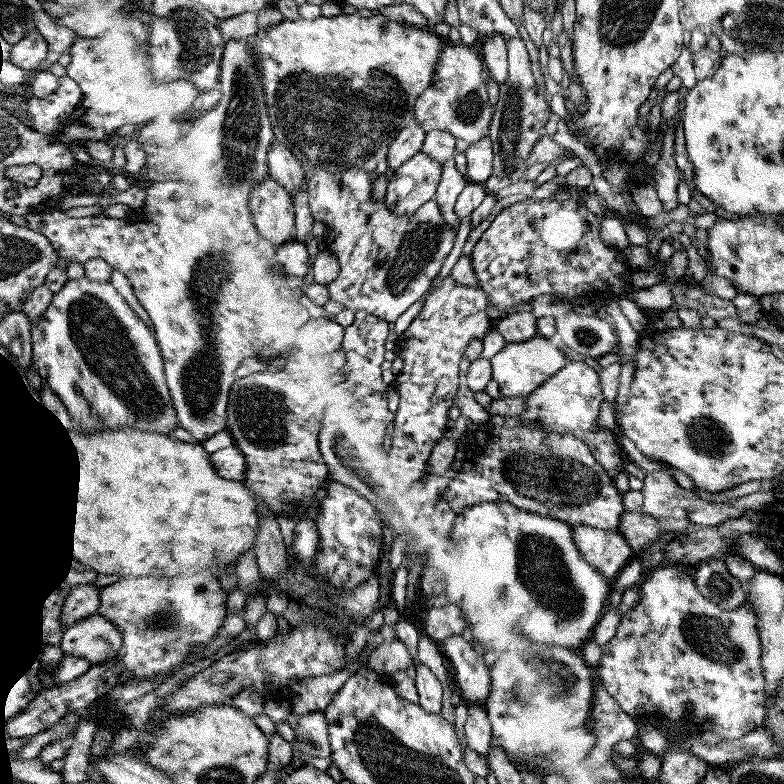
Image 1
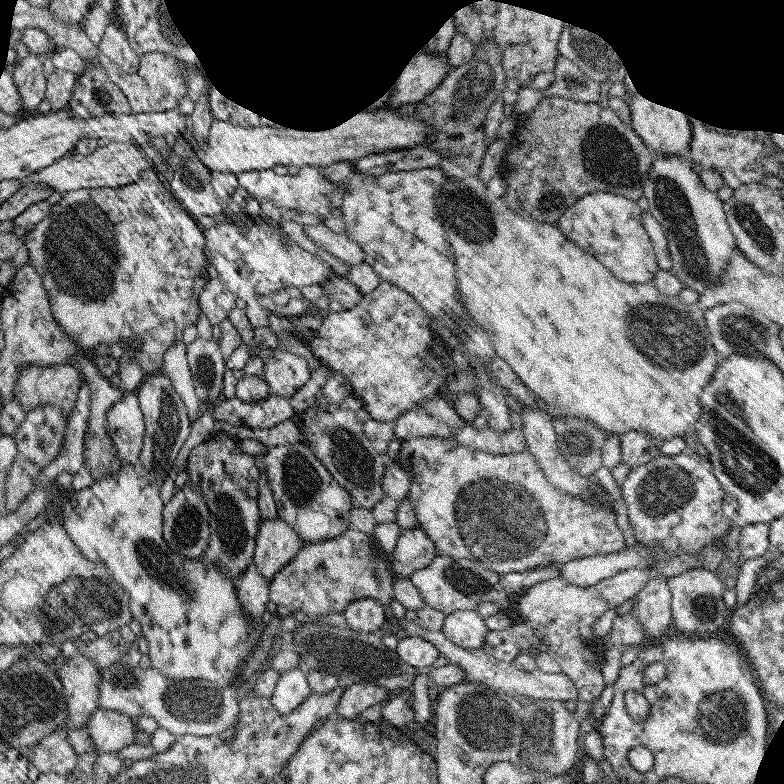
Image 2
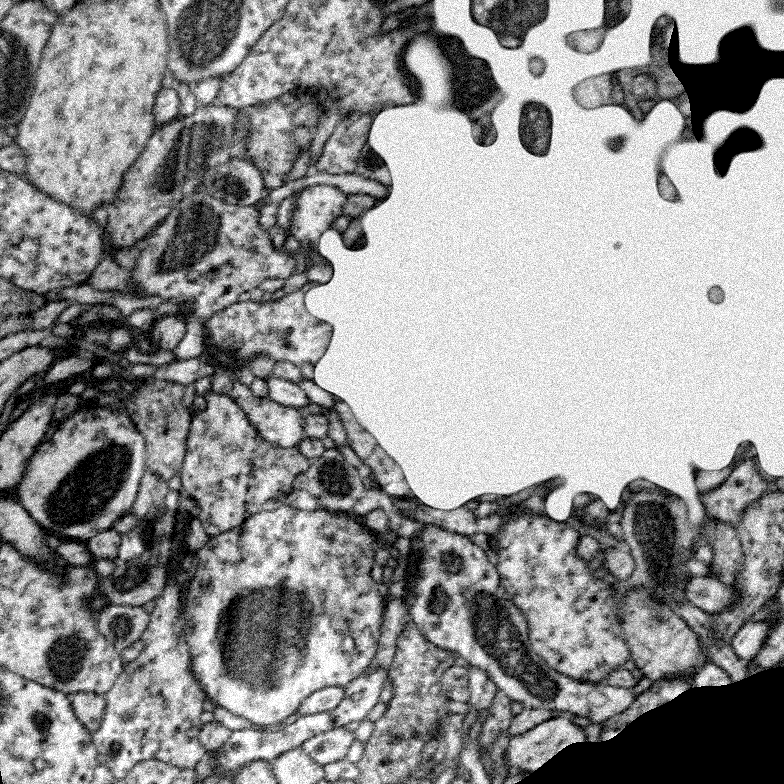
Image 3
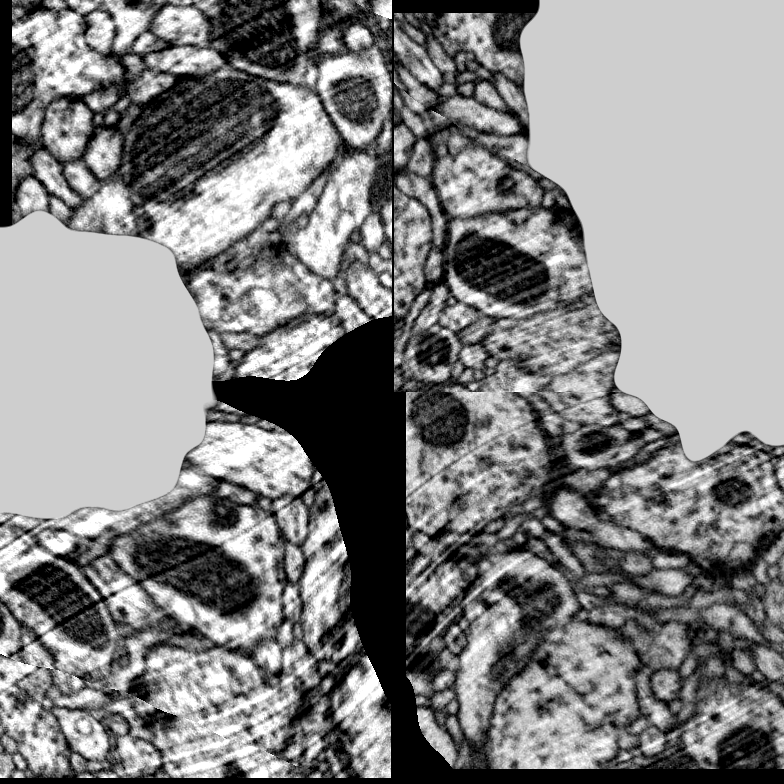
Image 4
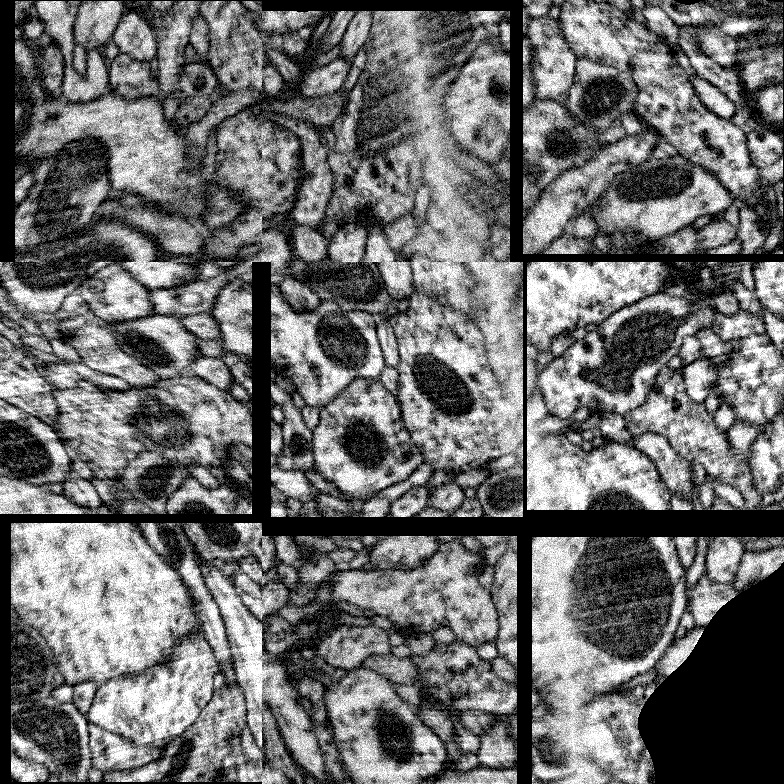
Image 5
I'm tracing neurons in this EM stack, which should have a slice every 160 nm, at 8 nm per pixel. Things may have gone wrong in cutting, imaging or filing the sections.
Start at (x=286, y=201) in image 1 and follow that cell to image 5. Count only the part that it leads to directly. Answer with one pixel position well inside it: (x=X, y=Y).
(x=115, y=301)

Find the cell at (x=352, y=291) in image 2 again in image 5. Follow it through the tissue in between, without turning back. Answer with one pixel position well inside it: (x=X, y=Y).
(x=401, y=671)

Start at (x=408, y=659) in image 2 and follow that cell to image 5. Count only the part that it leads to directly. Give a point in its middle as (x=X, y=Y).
(x=164, y=273)

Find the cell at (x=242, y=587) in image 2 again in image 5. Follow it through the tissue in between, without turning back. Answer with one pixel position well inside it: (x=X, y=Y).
(x=393, y=263)

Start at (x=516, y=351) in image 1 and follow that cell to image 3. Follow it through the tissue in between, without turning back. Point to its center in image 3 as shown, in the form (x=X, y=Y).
(x=280, y=426)

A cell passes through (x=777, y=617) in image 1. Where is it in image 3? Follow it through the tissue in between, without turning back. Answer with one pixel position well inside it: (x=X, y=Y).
(x=88, y=707)

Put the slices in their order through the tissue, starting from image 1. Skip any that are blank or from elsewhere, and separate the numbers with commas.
1, 4, 3, 5, 2

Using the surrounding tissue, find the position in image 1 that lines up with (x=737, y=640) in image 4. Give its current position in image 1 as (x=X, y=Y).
(x=589, y=122)

